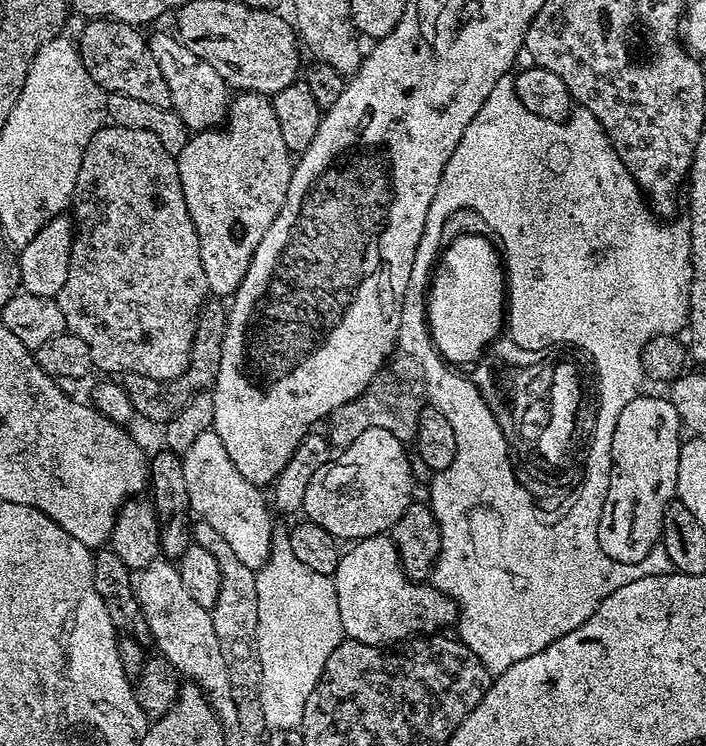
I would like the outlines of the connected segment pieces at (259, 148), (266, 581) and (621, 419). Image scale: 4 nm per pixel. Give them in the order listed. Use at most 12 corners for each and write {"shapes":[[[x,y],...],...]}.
{"shapes":[[[240,92],[178,157],[209,293],[231,297],[294,167]],[[283,531],[256,572],[262,714],[299,728],[344,636]],[[671,399],[618,414],[598,542],[623,564],[657,547],[676,496]]]}

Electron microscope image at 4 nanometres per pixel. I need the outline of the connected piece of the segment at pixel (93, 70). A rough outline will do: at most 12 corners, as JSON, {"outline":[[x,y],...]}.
{"outline":[[89,20],[80,61],[105,93],[171,108],[139,27]]}

